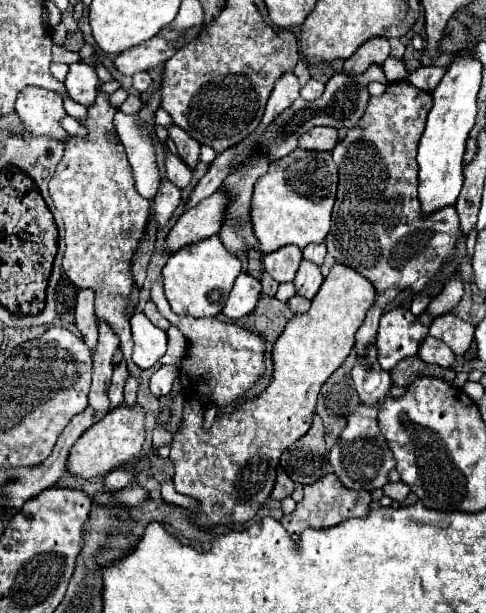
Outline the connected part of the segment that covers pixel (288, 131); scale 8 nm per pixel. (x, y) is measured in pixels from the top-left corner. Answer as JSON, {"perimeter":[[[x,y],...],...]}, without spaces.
{"perimeter":[[[370,66],[362,74],[346,74],[346,72],[334,74],[326,82],[326,90],[320,96],[320,100],[306,102],[306,100],[298,98],[288,110],[284,110],[280,116],[276,116],[274,122],[268,126],[266,134],[260,138],[258,148],[276,160],[276,158],[282,158],[282,156],[290,154],[296,148],[298,138],[304,132],[312,130],[314,126],[330,126],[330,128],[336,128],[340,132],[348,132],[350,128],[356,128],[360,124],[366,108],[368,108],[368,100],[370,100],[368,84],[370,82],[382,82],[382,84],[388,82],[386,76],[384,76],[382,66]]]}

